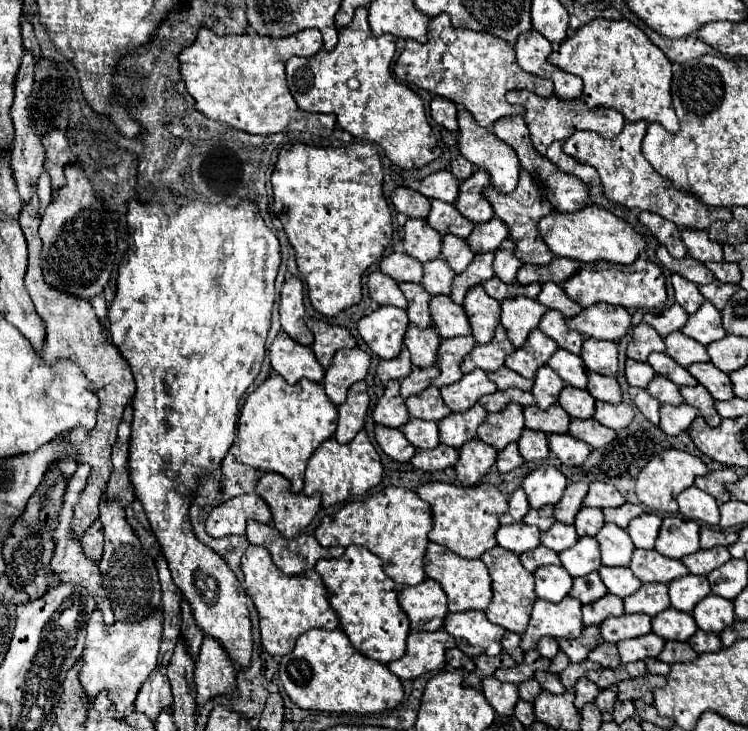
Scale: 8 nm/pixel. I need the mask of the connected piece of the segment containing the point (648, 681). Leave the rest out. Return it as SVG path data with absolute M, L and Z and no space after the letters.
M650 673L636 677L636 679L626 679L618 683L618 699L620 701L642 699L646 703L652 703L652 689L664 687L664 685L666 685L666 677L650 675Z

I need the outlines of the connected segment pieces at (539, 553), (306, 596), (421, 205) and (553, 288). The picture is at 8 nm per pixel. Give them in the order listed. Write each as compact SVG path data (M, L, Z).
M538 545L536 549L522 553L520 555L520 561L522 561L524 569L530 571L530 573L534 573L542 565L560 565L558 555L552 549L546 549L544 545Z
M250 545L242 557L244 589L254 601L260 619L260 643L274 655L282 657L292 653L296 639L310 629L338 629L340 621L326 599L326 587L318 573L310 575L284 575L274 563L264 547Z
M408 187L394 189L390 195L390 201L398 213L404 213L408 217L426 219L430 213L430 201L426 197L420 197L418 191L412 191Z
M544 283L544 285L542 285L542 291L540 291L540 295L538 295L538 301L540 301L542 305L546 305L548 309L560 311L564 317L574 317L574 315L578 315L578 313L582 311L582 307L576 305L574 301L570 301L570 299L566 297L564 289L558 287L556 283Z

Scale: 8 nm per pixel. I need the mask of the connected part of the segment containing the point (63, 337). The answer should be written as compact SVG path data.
M38 195L32 197L32 201L28 205L24 205L22 213L20 213L20 227L24 231L24 237L28 241L28 251L30 251L30 259L28 259L28 273L26 273L26 289L36 305L36 313L42 317L44 325L46 325L46 345L42 351L42 359L48 365L58 363L60 359L68 359L72 363L76 363L82 373L90 379L92 391L96 393L100 407L98 407L98 423L94 431L88 431L84 428L76 428L69 431L66 439L71 447L76 451L76 463L86 463L92 467L86 487L80 495L80 501L74 505L74 519L72 519L72 537L80 539L84 535L84 531L98 519L98 505L102 499L102 493L106 489L106 483L110 479L112 473L112 463L110 463L110 451L112 445L116 441L116 429L122 421L122 413L124 407L130 403L130 399L134 397L134 377L130 367L126 365L124 357L120 357L118 349L108 343L108 339L102 335L102 327L100 321L90 305L90 301L78 299L78 297L68 297L64 293L56 293L56 289L48 287L44 283L42 277L42 269L40 269L40 249L42 249L42 241L38 237L38 225L40 225L40 217L36 213L38 209Z

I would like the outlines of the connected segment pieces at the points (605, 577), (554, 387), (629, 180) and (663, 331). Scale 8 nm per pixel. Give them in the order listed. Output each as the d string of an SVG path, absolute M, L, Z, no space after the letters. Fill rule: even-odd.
M602 567L600 577L608 589L608 593L618 597L628 597L640 589L640 581L628 567Z
M544 365L536 371L534 387L530 393L534 395L536 405L540 409L548 409L552 403L556 403L556 397L560 395L560 387L564 387L564 381L552 369L548 369L548 365Z
M644 121L626 123L622 133L616 139L612 139L612 141L604 141L598 133L592 133L592 131L580 131L580 133L574 133L570 139L564 141L562 151L566 155L574 157L578 163L594 167L600 173L604 195L612 203L616 203L620 207L656 213L656 215L676 223L682 229L706 231L714 221L730 221L732 219L730 209L706 207L696 197L690 197L684 191L672 189L668 185L668 181L664 181L664 177L656 175L656 171L644 159L642 149L640 149L644 133L646 133L646 127L648 127L648 123L644 123Z
M674 303L666 311L648 311L642 321L652 325L660 337L666 337L684 327L684 323L688 321L688 313L684 313L684 309L680 309L680 305Z

